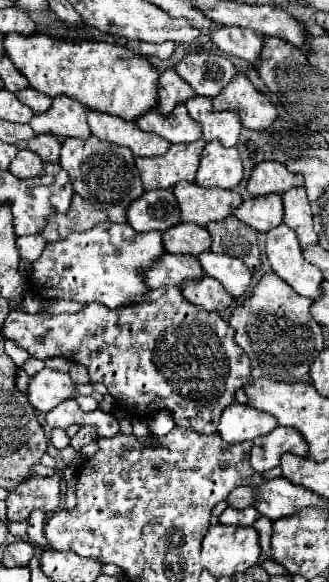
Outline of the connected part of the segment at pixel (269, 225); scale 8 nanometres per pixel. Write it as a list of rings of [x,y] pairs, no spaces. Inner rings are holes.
[[[276,193],[262,195],[262,197],[252,197],[248,201],[242,201],[242,205],[234,211],[234,217],[242,219],[256,231],[270,231],[278,227],[284,219],[284,207],[282,207],[282,197]]]

